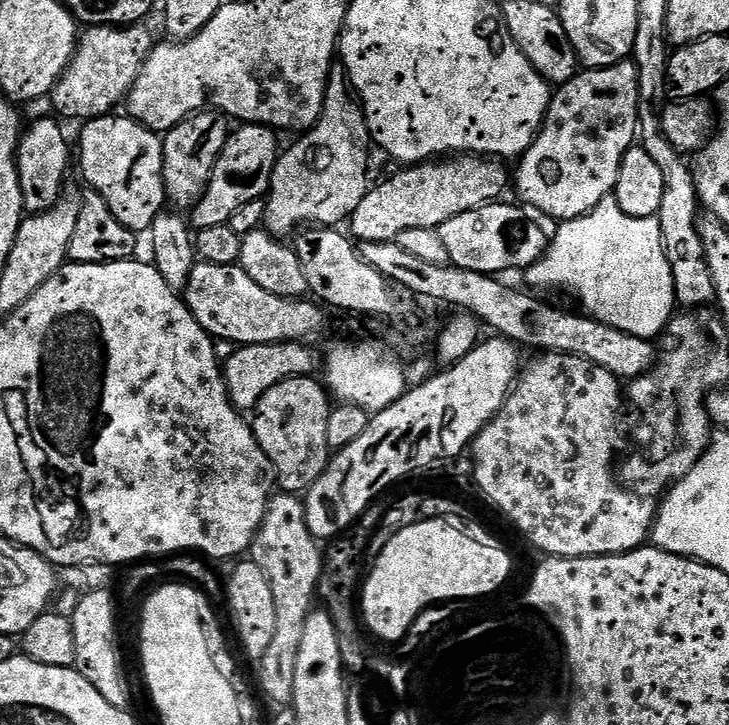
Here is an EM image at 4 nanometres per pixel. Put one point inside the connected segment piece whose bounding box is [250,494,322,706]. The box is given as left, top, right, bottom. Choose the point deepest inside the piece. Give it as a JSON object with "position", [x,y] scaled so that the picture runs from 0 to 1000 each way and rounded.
{"position":[390,753]}

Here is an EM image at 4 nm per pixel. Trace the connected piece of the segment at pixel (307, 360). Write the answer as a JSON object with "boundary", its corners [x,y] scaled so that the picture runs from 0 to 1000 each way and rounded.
{"boundary":[[[383,469],[376,473],[336,474],[306,501],[305,512],[317,554],[329,568],[343,568],[351,561],[359,543],[405,519],[428,519],[432,514],[436,491],[422,481],[421,473],[409,469]]]}

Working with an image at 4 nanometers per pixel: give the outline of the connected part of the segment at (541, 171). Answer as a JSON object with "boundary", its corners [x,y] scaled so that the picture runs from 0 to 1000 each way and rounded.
{"boundary":[[[866,81],[852,83],[835,94],[797,97],[786,110],[767,117],[756,128],[746,170],[741,172],[730,200],[712,217],[709,226],[713,228],[705,232],[705,265],[708,259],[709,268],[715,270],[712,274],[726,288],[737,287],[738,291],[759,298],[763,306],[786,303],[805,292],[813,292],[845,263],[853,218],[859,207],[868,203],[875,188],[874,146],[875,102]]]}

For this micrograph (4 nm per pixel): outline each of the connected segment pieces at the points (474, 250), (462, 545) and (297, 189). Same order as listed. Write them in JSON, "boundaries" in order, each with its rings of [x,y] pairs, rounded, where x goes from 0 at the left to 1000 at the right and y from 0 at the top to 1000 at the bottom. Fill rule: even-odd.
{"boundaries":[[[[676,279],[639,290],[639,295],[627,295],[624,301],[617,301],[617,306],[606,306],[606,312],[598,316],[601,328],[606,328],[606,339],[612,339],[619,368],[663,381],[680,381],[691,378],[686,375],[695,370],[723,372],[745,356],[754,335],[753,321],[746,321],[745,312],[728,303],[723,298],[726,294],[712,280],[691,280]]],[[[613,716],[586,717],[573,726],[562,726],[551,731],[535,748],[529,748],[529,759],[514,768],[512,781],[503,790],[497,806],[497,855],[503,865],[516,866],[527,877],[549,877],[560,857],[571,847],[572,839],[587,828],[604,826],[606,822],[647,821],[654,817],[668,817],[679,811],[691,800],[691,793],[704,793],[702,767],[695,760],[676,760],[667,756],[658,742],[641,739],[631,728],[624,728],[624,721]]],[[[457,87],[450,98],[450,112],[444,120],[442,157],[436,168],[416,183],[395,206],[383,211],[373,254],[368,258],[362,283],[361,319],[380,328],[395,328],[413,312],[466,312],[491,290],[491,279],[502,273],[508,258],[505,248],[505,204],[508,206],[508,183],[499,161],[499,145],[488,131],[477,98],[471,87]]]]}

